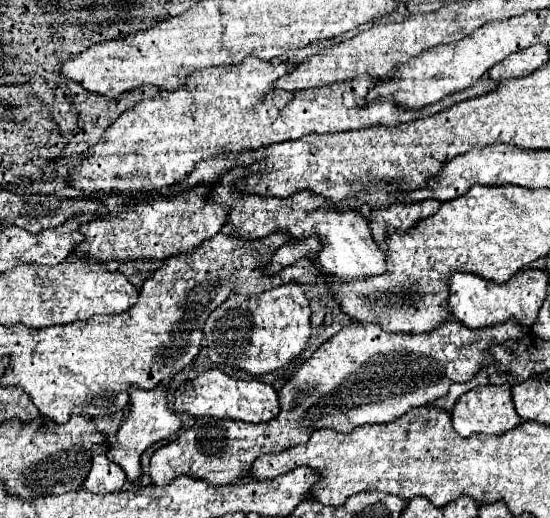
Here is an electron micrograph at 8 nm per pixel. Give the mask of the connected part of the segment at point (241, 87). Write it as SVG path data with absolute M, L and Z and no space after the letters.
M250 56L240 66L194 72L188 78L186 88L162 94L160 98L144 100L114 120L100 142L90 148L88 158L78 166L78 170L70 172L68 180L72 188L86 194L98 190L160 192L184 180L200 160L214 158L224 152L256 150L274 142L296 140L312 132L322 134L370 126L398 126L402 122L428 118L468 98L488 94L500 84L486 74L466 90L454 92L420 110L410 110L398 106L390 98L368 100L368 92L382 82L380 78L370 76L358 76L314 90L274 90L274 80L290 74L290 70L294 70L294 64L272 64Z

